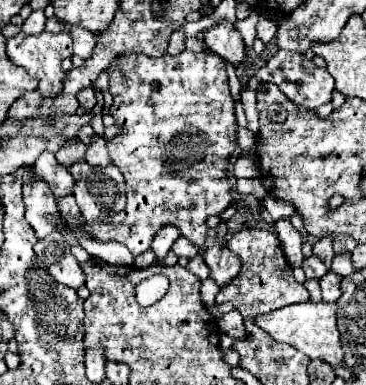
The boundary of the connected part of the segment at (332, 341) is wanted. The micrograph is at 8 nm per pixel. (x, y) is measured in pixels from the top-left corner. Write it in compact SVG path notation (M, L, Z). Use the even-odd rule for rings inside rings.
M296 303L290 307L282 307L278 311L264 313L256 317L256 325L264 329L272 339L292 345L294 349L306 353L310 359L328 361L330 367L344 365L344 349L340 345L340 333L336 329L336 305L334 303Z

